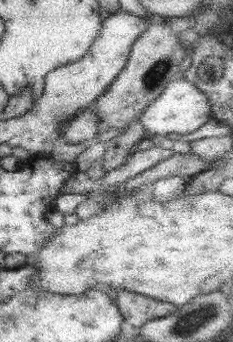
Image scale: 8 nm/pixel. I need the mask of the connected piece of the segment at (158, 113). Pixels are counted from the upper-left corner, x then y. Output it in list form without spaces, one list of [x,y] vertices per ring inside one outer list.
[[[174,78],[160,93],[154,102],[148,104],[146,110],[140,113],[140,124],[144,126],[146,134],[164,136],[176,133],[181,136],[197,131],[203,124],[212,118],[212,106],[208,96],[186,78]]]

